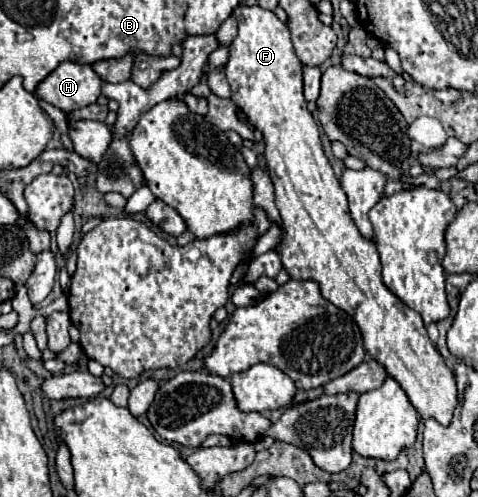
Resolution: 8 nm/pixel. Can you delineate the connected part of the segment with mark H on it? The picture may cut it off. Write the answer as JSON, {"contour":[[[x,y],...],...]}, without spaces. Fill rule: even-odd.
{"contour":[[[71,61],[61,63],[45,81],[39,83],[37,87],[37,97],[51,103],[53,107],[61,109],[63,113],[71,113],[69,121],[81,121],[81,119],[95,119],[99,121],[99,117],[105,117],[109,113],[109,109],[105,105],[97,105],[97,97],[101,95],[101,79],[95,75],[95,71],[89,65],[77,65]],[[95,103],[95,105],[91,105]],[[77,109],[77,111],[75,111]]]}

